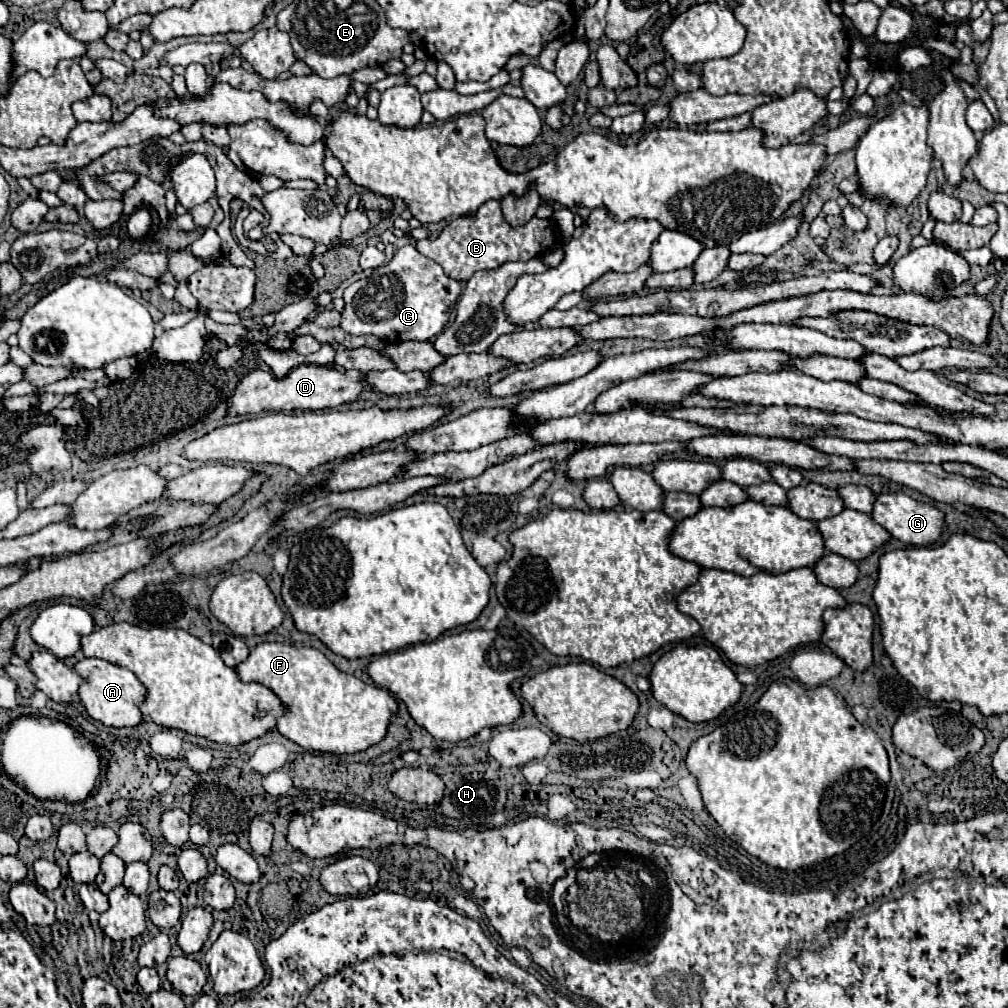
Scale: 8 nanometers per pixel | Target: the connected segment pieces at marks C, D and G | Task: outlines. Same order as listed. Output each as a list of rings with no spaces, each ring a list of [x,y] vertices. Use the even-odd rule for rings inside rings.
[[[405,245],[395,253],[395,257],[385,267],[375,269],[367,279],[359,279],[343,291],[345,309],[341,313],[341,329],[349,335],[375,335],[383,343],[429,341],[437,337],[447,325],[451,311],[459,299],[459,293],[461,293],[459,281],[449,279],[443,273],[441,265],[421,255],[413,245]]]
[[[299,365],[293,367],[283,379],[275,379],[273,373],[253,369],[235,387],[229,399],[227,415],[257,415],[261,411],[321,411],[355,401],[365,387],[363,373],[359,371],[341,373],[331,367]]]
[[[883,493],[877,497],[873,505],[871,517],[883,525],[895,539],[907,545],[931,545],[939,539],[939,535],[945,529],[945,513],[929,503],[915,501],[913,497],[905,493]]]

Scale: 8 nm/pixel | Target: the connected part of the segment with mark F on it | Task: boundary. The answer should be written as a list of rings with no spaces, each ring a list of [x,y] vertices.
[[[259,643],[235,671],[241,681],[257,681],[275,691],[275,695],[289,707],[277,721],[277,731],[307,751],[337,755],[365,751],[387,735],[391,717],[399,707],[389,691],[339,671],[313,647]]]

